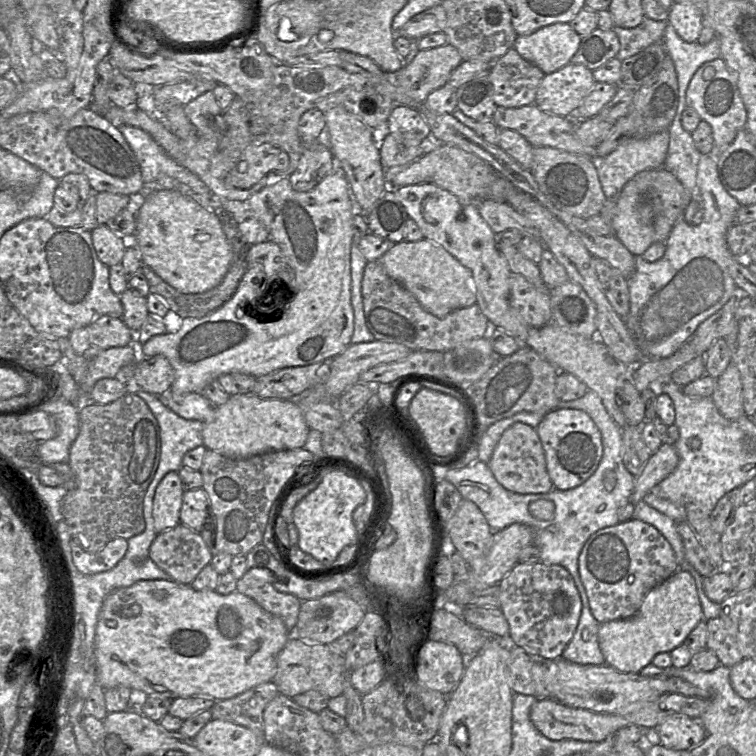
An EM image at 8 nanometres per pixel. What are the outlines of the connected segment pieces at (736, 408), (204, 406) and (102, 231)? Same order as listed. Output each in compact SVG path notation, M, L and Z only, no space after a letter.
M732 361L716 379L716 387L711 397L726 419L734 421L745 414L740 373Z
M170 389L158 396L164 405L180 417L209 423L213 420L215 407L202 393L188 393L183 397L172 397Z
M99 224L91 231L92 243L99 260L107 267L121 263L128 239L117 235L106 224Z

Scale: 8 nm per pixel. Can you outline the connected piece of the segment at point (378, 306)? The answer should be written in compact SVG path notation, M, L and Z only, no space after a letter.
M380 261L367 262L361 291L366 325L375 340L403 344L411 351L446 352L465 341L485 337L492 328L476 303L444 317L430 314L411 292L387 274Z

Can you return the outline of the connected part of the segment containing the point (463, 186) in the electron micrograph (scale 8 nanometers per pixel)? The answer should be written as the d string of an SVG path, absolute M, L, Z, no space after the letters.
M434 144L411 163L400 168L386 169L389 188L430 183L447 190L464 203L476 204L485 199L486 186L490 185L495 174L492 167L477 155L447 144Z

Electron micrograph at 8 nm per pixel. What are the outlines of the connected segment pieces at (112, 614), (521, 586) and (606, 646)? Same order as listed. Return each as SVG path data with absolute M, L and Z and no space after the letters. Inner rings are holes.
M139 580L129 587L114 589L103 600L95 635L97 659L95 684L99 684L104 689L125 686L131 690L142 690L149 696L167 697L171 700L193 696L211 696L216 701L230 699L259 684L273 680L277 668L277 655L290 637L291 633L281 618L267 612L253 599L237 591L221 595L216 590L195 590L190 584L181 584L173 580ZM134 604L141 607L141 612L136 616L122 616L122 609Z
M517 563L498 583L499 608L509 624L508 641L538 659L562 656L577 628L582 602L569 572L558 565Z
M677 570L668 580L662 582L645 596L637 614L627 619L611 620L601 623L598 631L600 650L605 664L623 673L639 673L652 663L653 658L663 652L670 653L681 646L691 631L702 621L703 610L693 576L683 570Z

